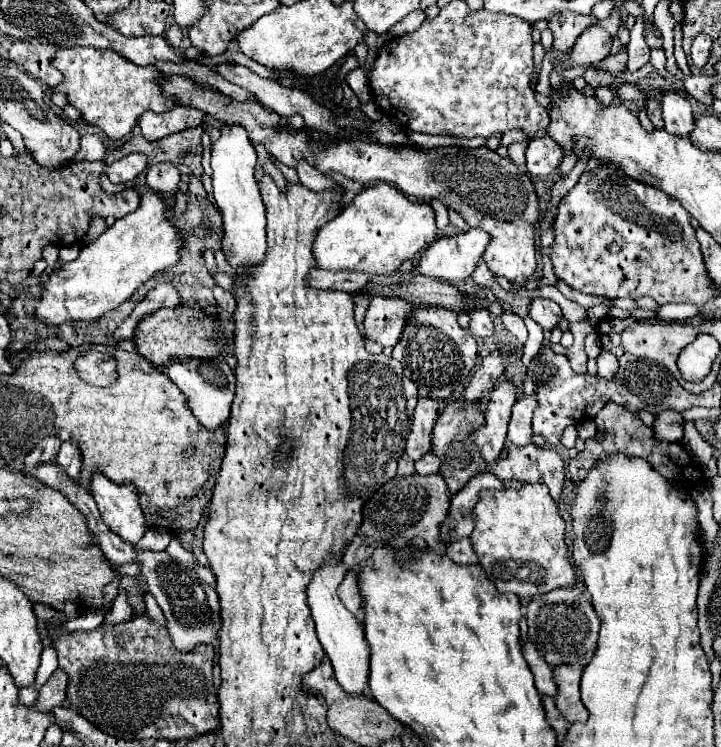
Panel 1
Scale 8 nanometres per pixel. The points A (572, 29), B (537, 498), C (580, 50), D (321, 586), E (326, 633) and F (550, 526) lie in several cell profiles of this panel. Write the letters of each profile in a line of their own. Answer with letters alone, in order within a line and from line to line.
A
B F
C
D E

